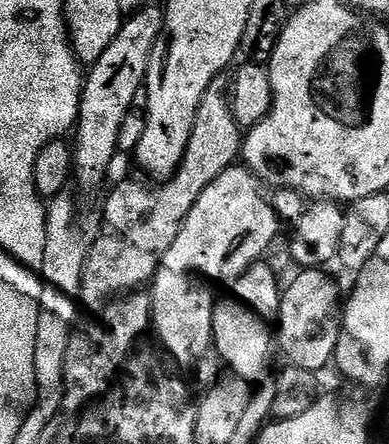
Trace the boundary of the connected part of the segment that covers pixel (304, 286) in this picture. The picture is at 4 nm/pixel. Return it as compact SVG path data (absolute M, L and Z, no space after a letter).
M303 268L300 271L300 276L296 278L295 281L292 282L291 285L286 285L285 291L282 293L281 299L279 301L279 315L277 317L277 344L283 347L283 352L288 356L290 363L292 365L308 368L309 371L313 373L318 373L320 371L319 368L323 368L326 364L330 365L332 363L333 357L335 355L335 347L337 346L337 342L339 341L339 333L343 331L343 317L341 315L341 296L339 300L339 288L335 285L335 280L331 276L326 276L326 271L320 270L319 268Z

